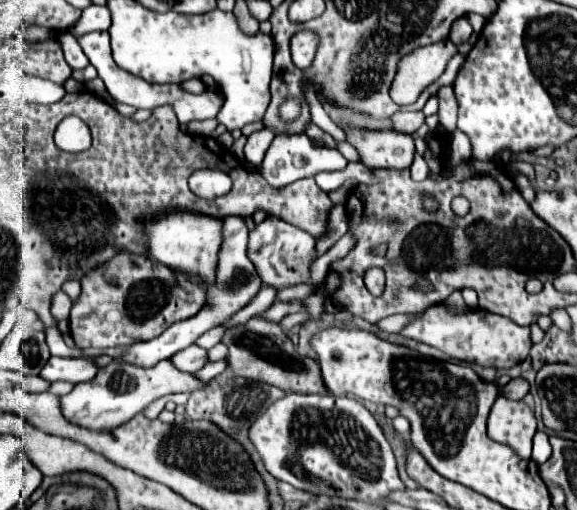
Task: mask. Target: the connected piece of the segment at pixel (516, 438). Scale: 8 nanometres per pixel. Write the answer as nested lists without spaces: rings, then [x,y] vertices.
[[[499,395],[489,413],[487,431],[493,441],[509,445],[521,459],[531,457],[531,439],[537,431],[537,421],[523,401],[511,403]]]

